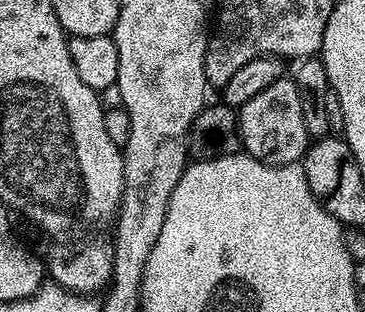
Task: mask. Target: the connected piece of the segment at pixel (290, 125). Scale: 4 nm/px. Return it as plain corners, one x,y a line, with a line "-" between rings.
288,76
281,77
275,83
271,83
271,87
263,87
263,91
259,91
259,95
247,99
247,103
243,103
237,113
237,131
241,135
244,152
249,156
268,165
298,164
309,150
311,138
303,123
303,103
299,99
299,87
296,80
290,79

